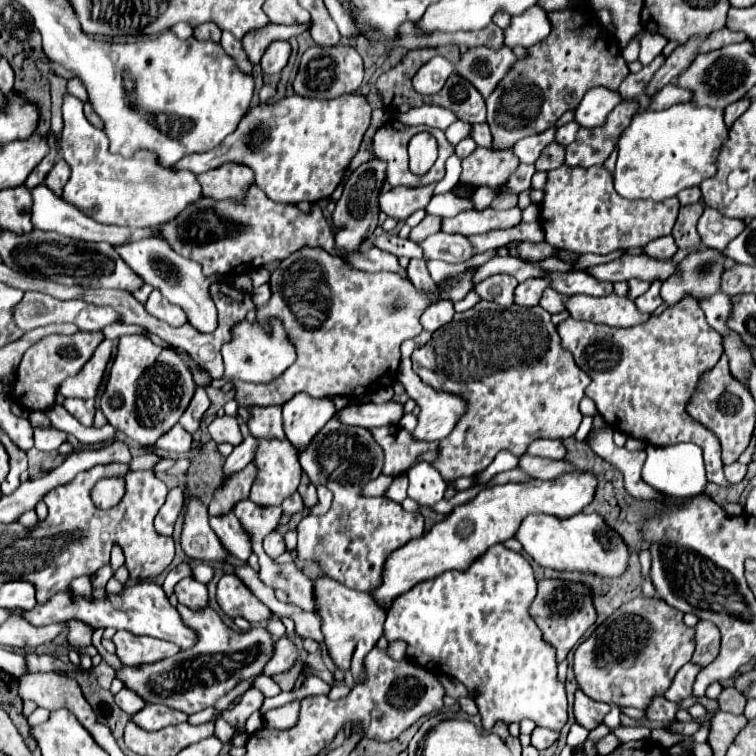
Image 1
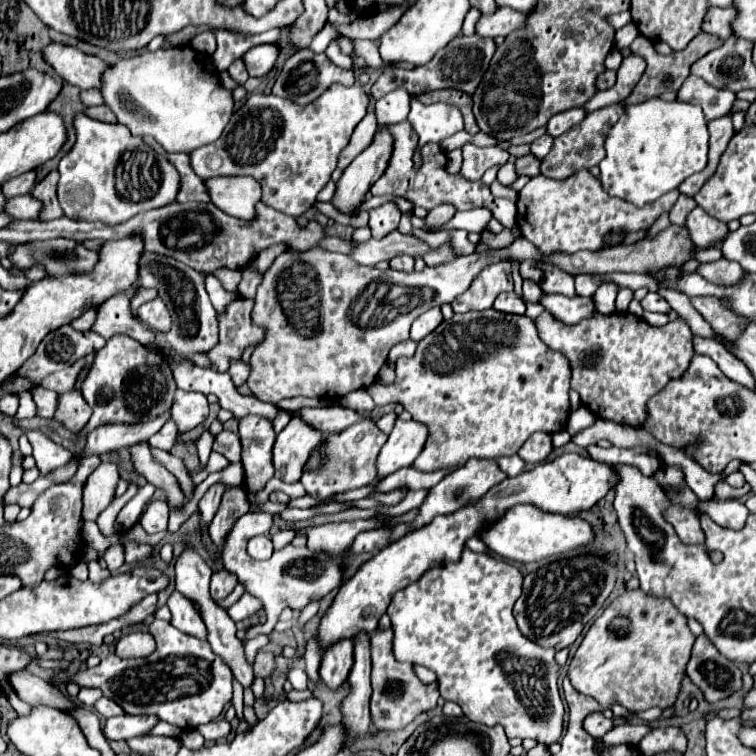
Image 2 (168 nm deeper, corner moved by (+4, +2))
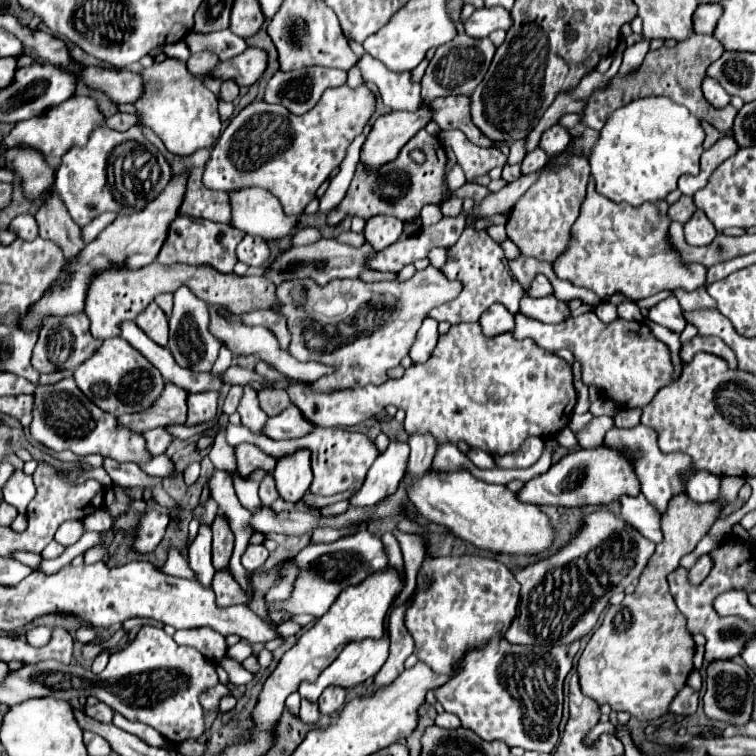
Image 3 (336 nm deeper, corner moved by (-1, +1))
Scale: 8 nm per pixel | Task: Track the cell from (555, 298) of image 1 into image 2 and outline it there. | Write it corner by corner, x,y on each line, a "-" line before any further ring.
524,279
522,291
524,291
524,299
532,301
532,303
536,303
540,299
540,295
542,295
542,289
534,281
530,281
530,279

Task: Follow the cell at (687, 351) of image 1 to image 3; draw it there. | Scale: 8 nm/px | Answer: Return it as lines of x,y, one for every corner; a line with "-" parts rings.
587,312
559,324
545,324
529,316
523,318
523,314
515,314
513,334
517,340
533,338
549,352
557,352
561,348
571,350
581,362
583,384
595,386
603,398
615,402
619,408
645,408
657,390
673,382
675,368
671,362
671,350
651,334
645,322
627,322
617,318
605,324
595,312

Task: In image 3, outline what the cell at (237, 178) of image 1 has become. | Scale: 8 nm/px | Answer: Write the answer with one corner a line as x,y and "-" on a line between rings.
237,188
229,192
231,224
251,236
265,240
279,240
291,234
299,222
295,216
287,216
281,210
279,200
265,188

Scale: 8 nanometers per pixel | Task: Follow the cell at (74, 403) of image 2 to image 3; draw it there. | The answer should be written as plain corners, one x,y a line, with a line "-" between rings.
73,378
61,380
53,386
37,386
31,436
39,444
51,448
53,452
71,450
77,456
101,454
117,462
135,464
145,464
147,460
153,458
153,454
145,446
145,438
137,432
129,432
129,428
117,426
115,416
91,404
91,400
87,400
87,396
83,396
83,392
77,388

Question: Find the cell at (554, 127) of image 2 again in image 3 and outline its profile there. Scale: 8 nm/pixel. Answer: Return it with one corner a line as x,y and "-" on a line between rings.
555,124
555,126
551,126
549,130
543,132
539,146
541,146
549,156
557,156
557,154
561,154
561,152
567,148
569,142
571,142
569,130
563,128
563,126
559,126
559,124

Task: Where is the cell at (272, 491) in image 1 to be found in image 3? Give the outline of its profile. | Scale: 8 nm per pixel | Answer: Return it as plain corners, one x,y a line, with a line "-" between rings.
245,386
245,394
243,394
243,400
241,400
237,412
241,414
241,424
245,428
249,428
255,434
263,434
263,428
265,428
269,416
261,410
259,400
257,400
257,392
253,388

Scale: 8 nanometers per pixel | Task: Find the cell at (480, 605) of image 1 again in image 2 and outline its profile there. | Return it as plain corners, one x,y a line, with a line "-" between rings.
464,549
458,563
432,567
416,583
404,587
392,597
388,615
394,625
394,655
398,661
432,669
438,677
440,697
458,703
470,721
486,727
502,725
508,739
520,737
552,745
562,735
564,717
558,693
560,667
554,661
554,649
544,649
518,631
512,607
520,595
522,573
516,567
486,553

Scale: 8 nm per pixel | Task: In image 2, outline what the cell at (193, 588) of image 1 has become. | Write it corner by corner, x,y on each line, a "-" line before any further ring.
174,591
168,599
168,609
172,613
172,623
174,623
174,627
178,627
178,631
182,631
186,635
194,635
196,639
206,639
206,635
208,635
206,625
188,597

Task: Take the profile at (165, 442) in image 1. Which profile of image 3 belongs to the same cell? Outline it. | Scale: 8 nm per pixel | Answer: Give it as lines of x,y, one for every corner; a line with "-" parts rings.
155,428
143,434
147,440
147,450
153,454
165,454
165,450
171,446
173,436
167,428

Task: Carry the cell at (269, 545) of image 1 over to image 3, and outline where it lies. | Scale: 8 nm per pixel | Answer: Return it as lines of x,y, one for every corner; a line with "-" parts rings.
251,544
251,546
245,550
241,562
243,562
243,566
245,566
249,572
253,572
253,570
257,570
257,568
261,568
261,566
265,564
267,556
269,556
269,550
267,550
263,544

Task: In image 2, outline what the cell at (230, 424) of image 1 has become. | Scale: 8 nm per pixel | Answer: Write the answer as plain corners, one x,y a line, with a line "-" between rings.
222,431
216,439
214,439
214,447
212,451
224,455
230,463
238,463
240,461
240,437
236,433
230,433
230,431

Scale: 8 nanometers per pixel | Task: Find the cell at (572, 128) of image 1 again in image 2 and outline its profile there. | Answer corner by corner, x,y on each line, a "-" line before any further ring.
542,135
542,137
538,137
532,145
530,145
530,153
536,157
536,159
542,159
542,157
546,157
548,155
548,151
550,151
550,147
552,147
552,137
550,135

